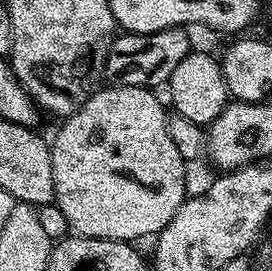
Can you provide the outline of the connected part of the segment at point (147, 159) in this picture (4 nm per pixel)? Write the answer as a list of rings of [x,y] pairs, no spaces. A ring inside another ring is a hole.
[[[104,86],[104,89],[93,91],[88,99],[80,105],[77,112],[72,113],[63,121],[64,124],[56,132],[56,141],[52,140],[50,147],[53,162],[53,180],[55,194],[55,204],[60,207],[62,214],[66,214],[66,222],[73,233],[90,238],[102,238],[103,240],[127,240],[129,242],[140,242],[143,236],[155,237],[178,214],[178,210],[186,199],[189,191],[188,180],[184,177],[186,162],[178,154],[178,146],[174,146],[174,138],[170,138],[168,129],[169,113],[164,112],[160,105],[160,100],[156,97],[157,93],[150,88],[135,88],[134,86]]]

